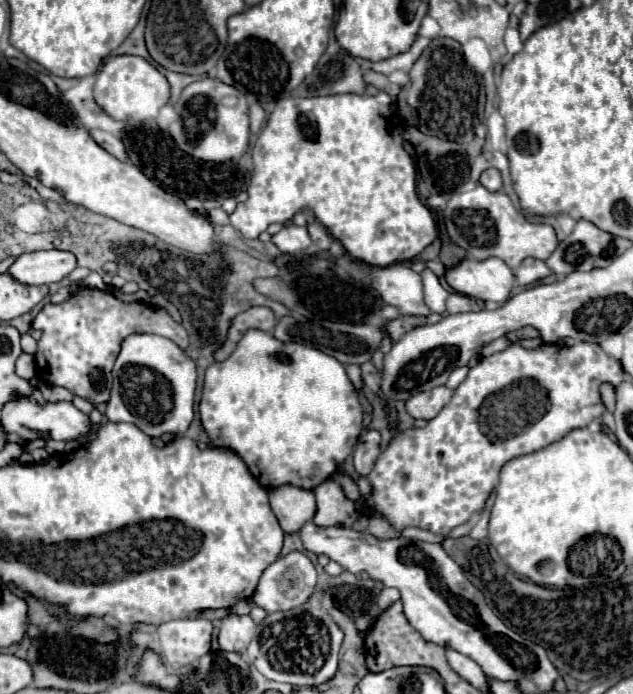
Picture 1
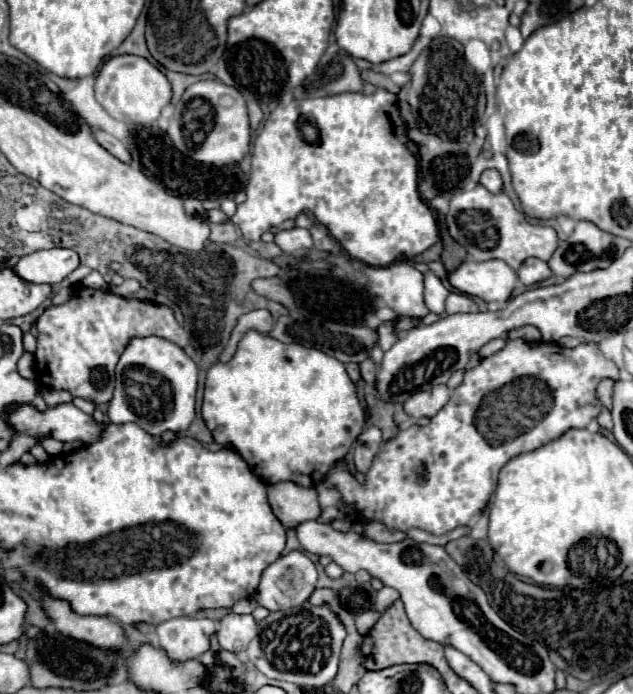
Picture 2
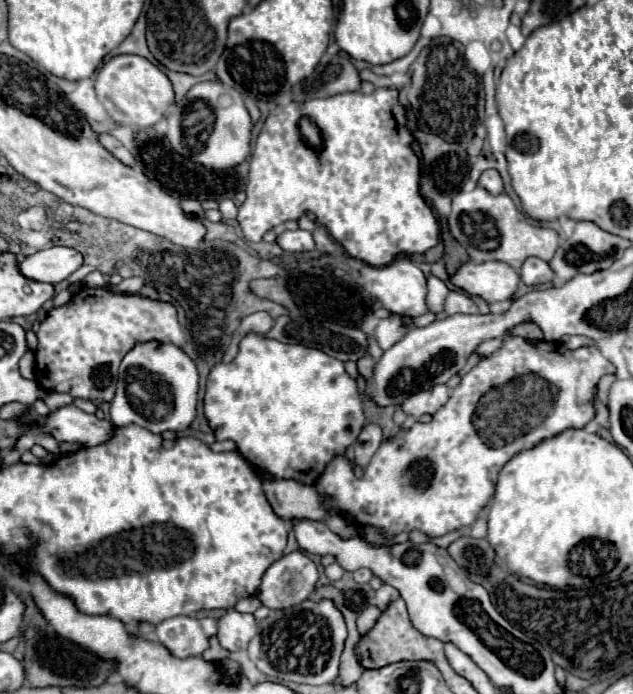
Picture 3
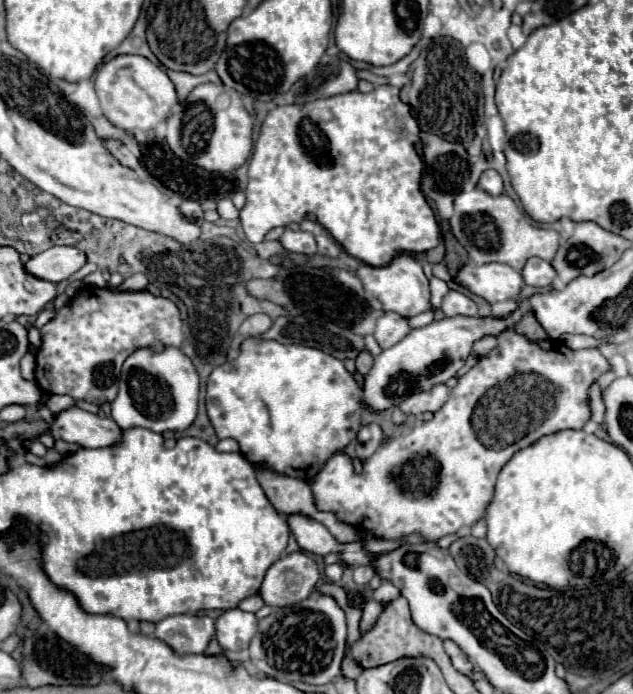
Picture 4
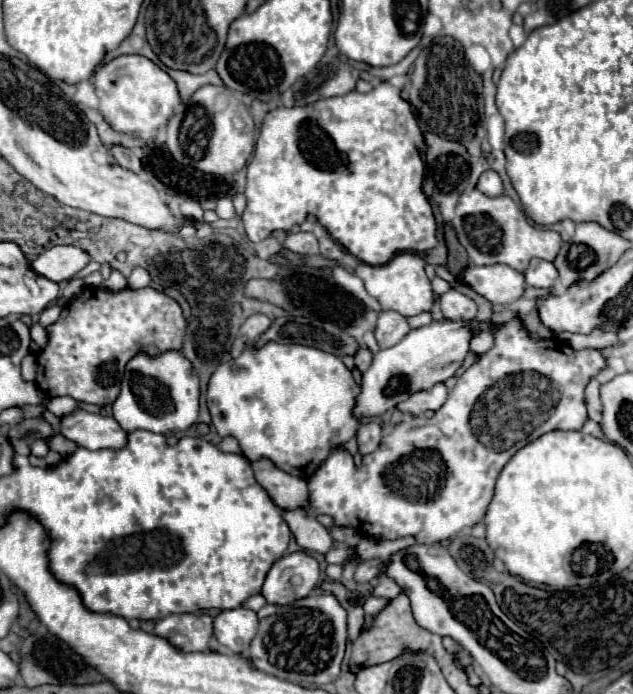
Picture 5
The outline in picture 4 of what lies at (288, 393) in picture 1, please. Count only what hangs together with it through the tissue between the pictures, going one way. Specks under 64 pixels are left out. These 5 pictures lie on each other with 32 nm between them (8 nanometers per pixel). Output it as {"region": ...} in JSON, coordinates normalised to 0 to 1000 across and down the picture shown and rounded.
{"region":[[[392,487],[373,519],[332,539],[325,591],[344,631],[370,631],[395,669],[423,669],[464,689],[477,689],[480,669],[480,695],[490,695],[528,651],[562,631],[572,614],[569,571],[572,562],[540,519],[477,496]]]}

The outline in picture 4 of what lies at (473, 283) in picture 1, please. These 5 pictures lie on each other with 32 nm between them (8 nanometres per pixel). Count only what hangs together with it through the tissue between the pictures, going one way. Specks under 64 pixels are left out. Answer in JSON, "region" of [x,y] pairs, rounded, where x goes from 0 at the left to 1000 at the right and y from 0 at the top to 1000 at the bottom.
{"region":[[[736,380],[717,401],[724,409],[736,412],[742,421],[761,427],[774,438],[815,432],[825,418],[825,395],[803,380]]]}

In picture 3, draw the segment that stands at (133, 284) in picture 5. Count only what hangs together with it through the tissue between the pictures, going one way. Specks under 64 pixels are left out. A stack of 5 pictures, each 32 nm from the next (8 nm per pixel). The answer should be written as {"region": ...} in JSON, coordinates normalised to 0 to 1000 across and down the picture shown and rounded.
{"region":[[[212,398],[212,401],[199,401],[193,403],[186,412],[180,412],[177,418],[180,421],[193,421],[193,424],[218,424],[221,415],[227,412],[227,403],[221,398]]]}

